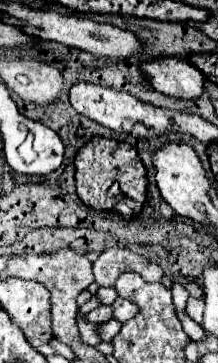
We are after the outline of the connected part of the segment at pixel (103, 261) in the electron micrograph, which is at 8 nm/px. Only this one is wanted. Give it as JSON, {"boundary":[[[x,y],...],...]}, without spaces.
{"boundary":[[[105,249],[97,261],[93,263],[93,275],[95,281],[101,287],[113,287],[115,279],[123,269],[131,269],[143,275],[147,281],[161,281],[163,269],[159,263],[149,261],[129,249]]]}

